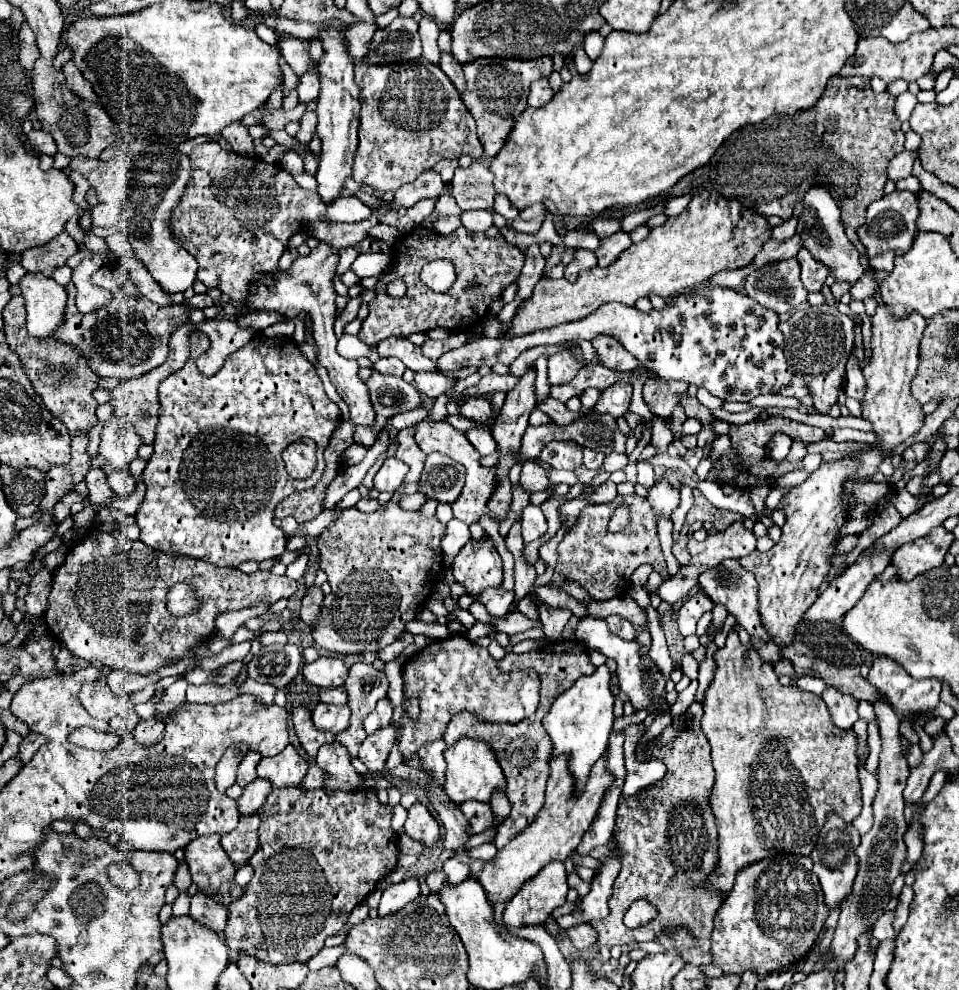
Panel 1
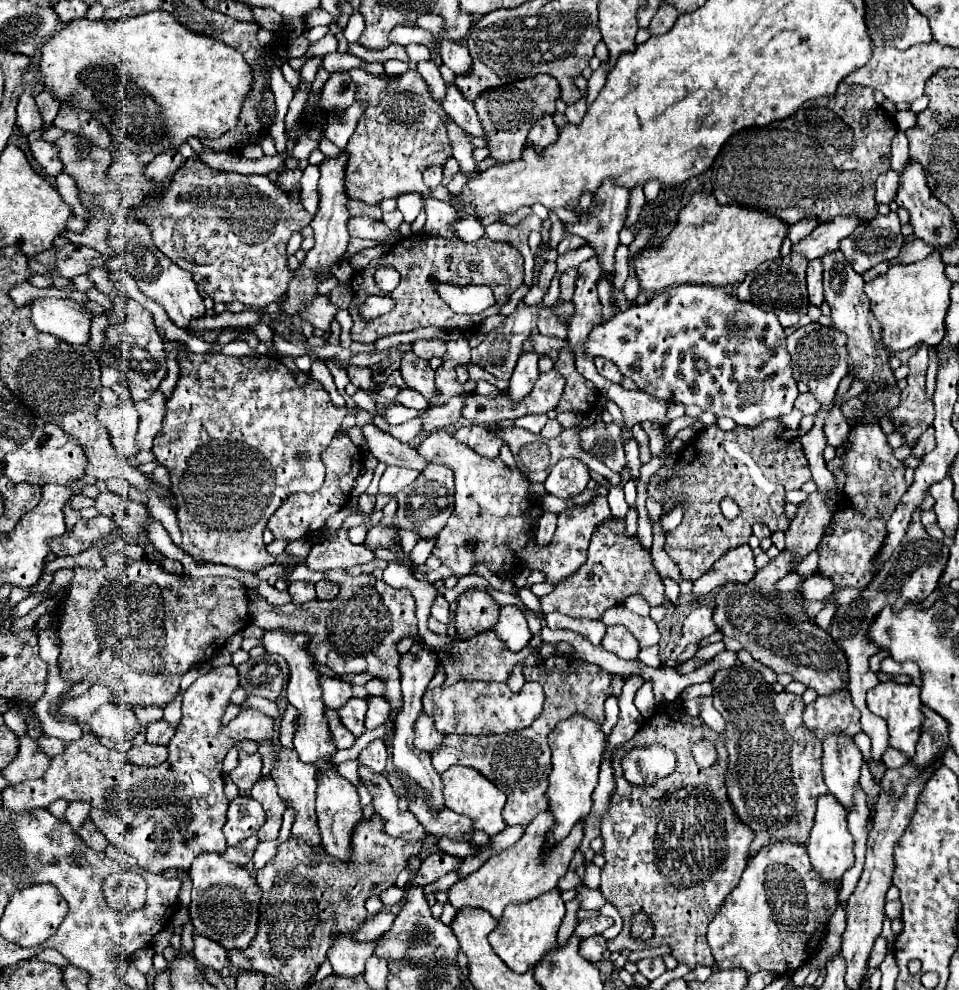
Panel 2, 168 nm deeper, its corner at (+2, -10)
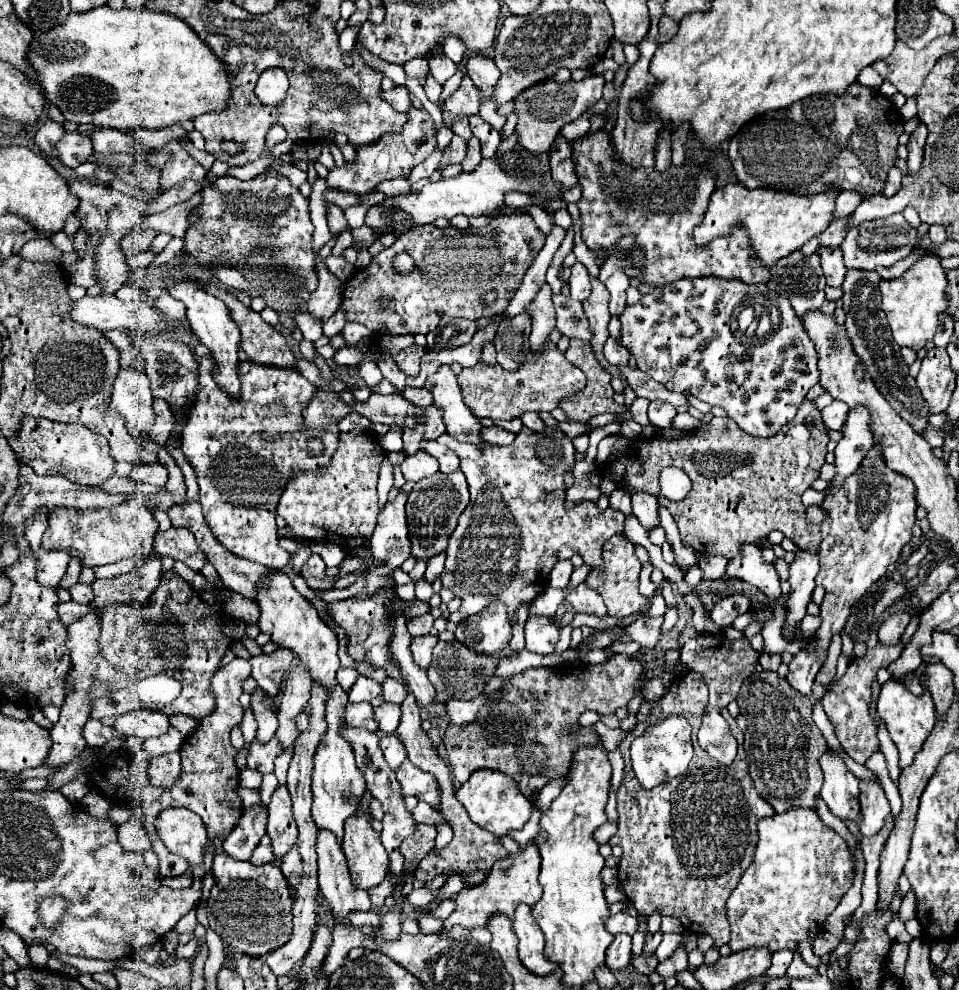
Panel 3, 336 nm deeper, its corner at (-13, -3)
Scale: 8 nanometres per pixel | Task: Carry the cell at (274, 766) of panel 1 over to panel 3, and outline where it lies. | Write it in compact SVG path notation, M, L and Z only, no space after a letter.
M279 785L271 797L267 835L271 837L275 857L283 857L297 837L297 825L291 817L291 797L285 785Z

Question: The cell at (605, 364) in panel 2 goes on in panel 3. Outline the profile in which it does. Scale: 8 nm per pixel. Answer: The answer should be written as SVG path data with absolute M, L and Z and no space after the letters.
M613 337L607 339L603 353L611 365L627 365L629 363L629 351Z

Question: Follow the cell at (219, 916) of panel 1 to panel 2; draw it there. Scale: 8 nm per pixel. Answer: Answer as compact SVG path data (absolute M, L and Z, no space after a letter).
M194 936L194 956L200 964L210 966L216 972L220 972L228 964L228 952L220 944L214 944L214 940L206 940L204 936Z

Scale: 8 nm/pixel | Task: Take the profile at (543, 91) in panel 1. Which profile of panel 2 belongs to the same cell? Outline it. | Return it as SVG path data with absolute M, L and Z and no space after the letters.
M544 116L528 134L528 142L532 144L532 148L536 148L536 152L544 152L544 148L548 148L548 144L554 144L558 136L558 128L552 122L552 116Z

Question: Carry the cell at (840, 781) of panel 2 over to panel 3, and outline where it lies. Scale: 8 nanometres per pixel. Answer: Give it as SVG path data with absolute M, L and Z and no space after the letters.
M861 779L859 789L859 803L863 805L863 821L859 823L859 831L863 835L875 835L883 827L885 817L889 815L889 801L877 781Z

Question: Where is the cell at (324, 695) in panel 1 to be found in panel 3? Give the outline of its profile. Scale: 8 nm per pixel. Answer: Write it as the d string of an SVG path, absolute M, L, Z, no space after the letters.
M381 703L377 707L373 707L373 719L379 723L379 729L387 735L395 733L399 719L401 719L401 709L399 705L391 705L391 703Z

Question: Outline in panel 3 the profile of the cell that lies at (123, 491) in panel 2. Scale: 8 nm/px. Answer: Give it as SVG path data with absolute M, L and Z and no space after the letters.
M161 463L155 465L135 465L131 471L131 479L135 483L149 483L149 485L157 485L157 487L165 487L167 483L167 469Z

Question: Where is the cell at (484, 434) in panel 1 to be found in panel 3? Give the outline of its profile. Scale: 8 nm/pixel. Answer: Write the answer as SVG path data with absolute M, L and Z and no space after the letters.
M493 425L493 427L483 427L481 433L479 433L479 437L481 437L483 441L495 443L495 445L511 445L513 439L515 439L515 433L505 431L505 429Z

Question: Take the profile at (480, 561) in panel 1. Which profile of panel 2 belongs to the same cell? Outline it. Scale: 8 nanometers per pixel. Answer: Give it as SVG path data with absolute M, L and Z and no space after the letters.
M466 590L460 596L456 610L456 632L460 640L470 640L476 634L492 630L492 624L496 624L498 610L500 606L486 590Z

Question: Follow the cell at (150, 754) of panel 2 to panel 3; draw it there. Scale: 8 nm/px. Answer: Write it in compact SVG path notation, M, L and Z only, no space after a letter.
M179 751L157 755L149 759L149 779L155 787L169 787L173 785L175 777L181 773L181 757Z

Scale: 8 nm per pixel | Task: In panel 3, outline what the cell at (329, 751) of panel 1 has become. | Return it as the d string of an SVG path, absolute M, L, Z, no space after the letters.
M359 803L353 817L345 821L343 853L349 863L351 877L359 889L379 885L389 871L389 857L383 849L379 833L371 827L373 815Z

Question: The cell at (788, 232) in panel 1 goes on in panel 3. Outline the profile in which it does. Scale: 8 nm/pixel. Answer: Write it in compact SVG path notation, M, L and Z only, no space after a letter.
M841 191L841 193L837 195L837 199L835 199L835 211L833 211L833 217L835 217L835 219L849 217L849 215L857 209L859 203L861 203L859 193L855 193L855 191Z

